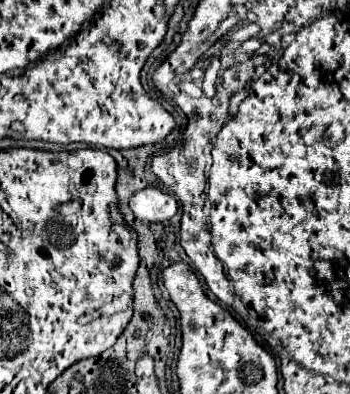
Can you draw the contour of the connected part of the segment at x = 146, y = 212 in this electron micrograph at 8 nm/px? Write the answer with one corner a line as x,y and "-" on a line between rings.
147,186
129,200
129,208
135,218
147,224
167,222
177,214
177,200
159,188

